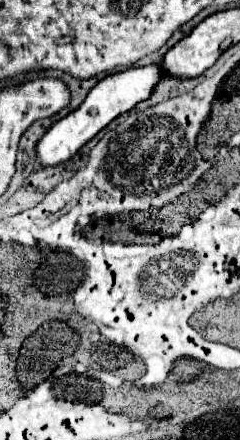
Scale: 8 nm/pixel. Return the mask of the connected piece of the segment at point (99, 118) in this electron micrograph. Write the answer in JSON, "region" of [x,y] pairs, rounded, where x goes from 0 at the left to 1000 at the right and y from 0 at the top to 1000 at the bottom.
{"region":[[[613,148],[613,152],[571,152],[571,157],[538,157],[538,161],[504,161],[504,166],[471,166],[446,170],[438,180],[421,180],[363,216],[363,225],[288,261],[271,261],[263,270],[229,275],[213,284],[213,293],[171,311],[171,320],[146,334],[146,361],[154,375],[171,380],[229,380],[246,370],[271,370],[279,361],[296,361],[379,311],[396,311],[438,284],[454,284],[479,266],[496,266],[504,257],[554,248],[579,230],[613,225],[646,198],[646,189],[671,180],[671,161],[654,148]]]}

